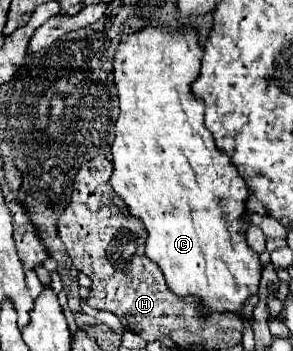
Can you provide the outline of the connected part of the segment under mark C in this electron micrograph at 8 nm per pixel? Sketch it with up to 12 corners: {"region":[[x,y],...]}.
{"region":[[194,29],[114,57],[112,187],[202,317],[262,261],[246,183],[192,95]]}

